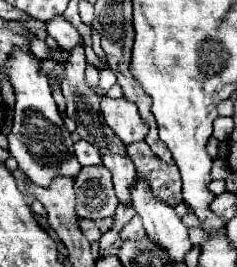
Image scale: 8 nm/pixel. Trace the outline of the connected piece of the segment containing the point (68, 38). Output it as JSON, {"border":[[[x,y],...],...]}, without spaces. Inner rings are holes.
{"border":[[[63,16],[51,18],[51,20],[47,22],[47,34],[49,34],[63,50],[71,50],[71,48],[77,46],[77,42],[79,42],[79,32],[77,32]]]}

